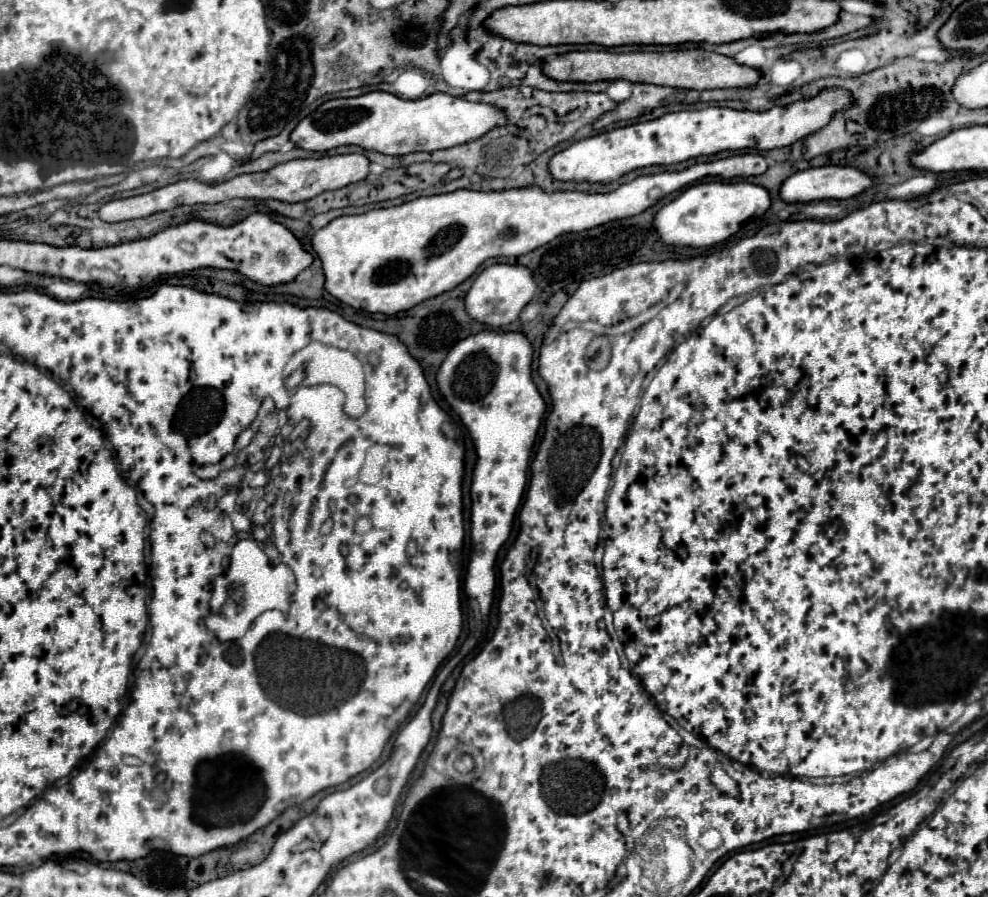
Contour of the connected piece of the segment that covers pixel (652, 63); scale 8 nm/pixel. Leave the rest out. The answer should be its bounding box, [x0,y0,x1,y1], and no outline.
[543,49,763,89]

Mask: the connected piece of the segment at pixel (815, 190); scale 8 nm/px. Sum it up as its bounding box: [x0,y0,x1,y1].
[779,167,873,203]

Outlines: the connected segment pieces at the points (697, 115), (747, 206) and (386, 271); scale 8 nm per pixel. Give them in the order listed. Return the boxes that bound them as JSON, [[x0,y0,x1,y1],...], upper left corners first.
[[549,89,851,183],[653,183,769,247],[311,153,767,315]]

